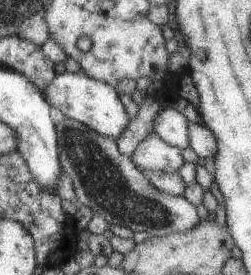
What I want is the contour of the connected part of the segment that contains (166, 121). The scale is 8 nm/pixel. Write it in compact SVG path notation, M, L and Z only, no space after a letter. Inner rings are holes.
M167 106L158 113L155 120L155 132L169 145L186 149L190 146L190 125L188 117L176 109Z

